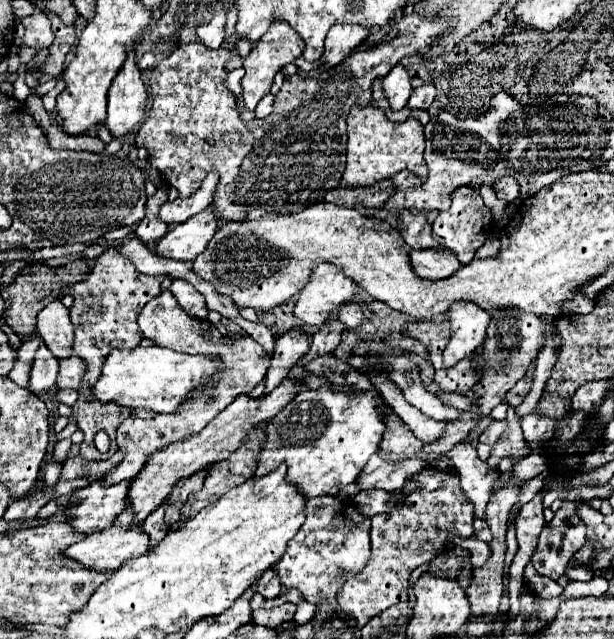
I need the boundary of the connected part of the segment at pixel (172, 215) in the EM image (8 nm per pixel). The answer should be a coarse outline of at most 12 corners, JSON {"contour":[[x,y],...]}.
{"contour":[[219,176],[203,180],[189,198],[165,202],[159,218],[165,224],[181,224],[205,210],[213,200]]}

